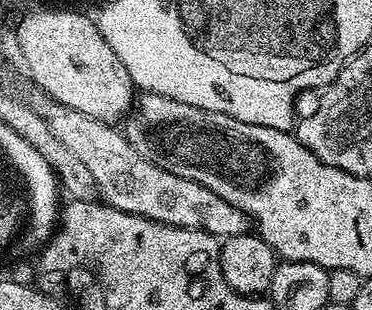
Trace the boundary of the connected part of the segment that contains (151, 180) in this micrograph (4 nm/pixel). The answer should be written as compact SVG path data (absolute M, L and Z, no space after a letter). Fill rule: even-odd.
M46 99L44 103L45 105L40 105L39 111L47 126L51 126L56 136L63 138L65 145L81 159L87 170L91 170L91 178L95 178L100 199L112 208L123 210L130 216L142 216L145 220L170 224L176 228L199 230L218 238L238 236L250 231L251 221L243 214L243 210L231 206L231 202L223 202L223 198L207 190L207 186L199 182L191 182L191 178L179 178L179 174L171 174L171 170L163 170L163 166L155 166L155 162L147 162L147 158L143 158L143 154L139 154L139 150L131 146L131 142L127 142L120 127L104 124L87 114L79 114L79 110L71 110L51 99Z

